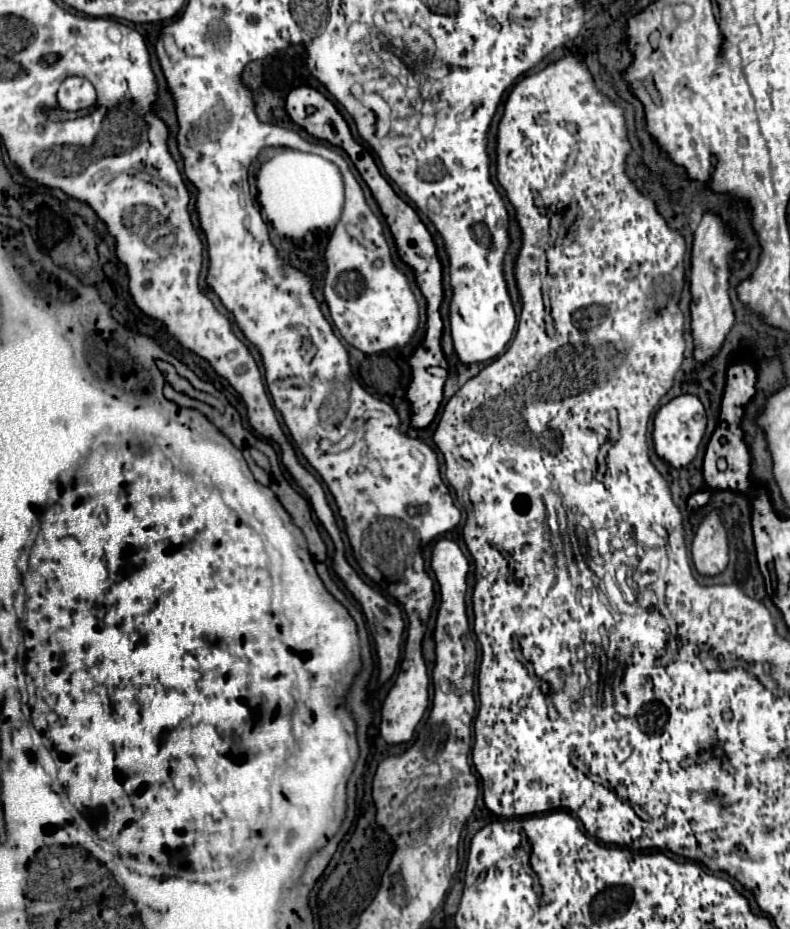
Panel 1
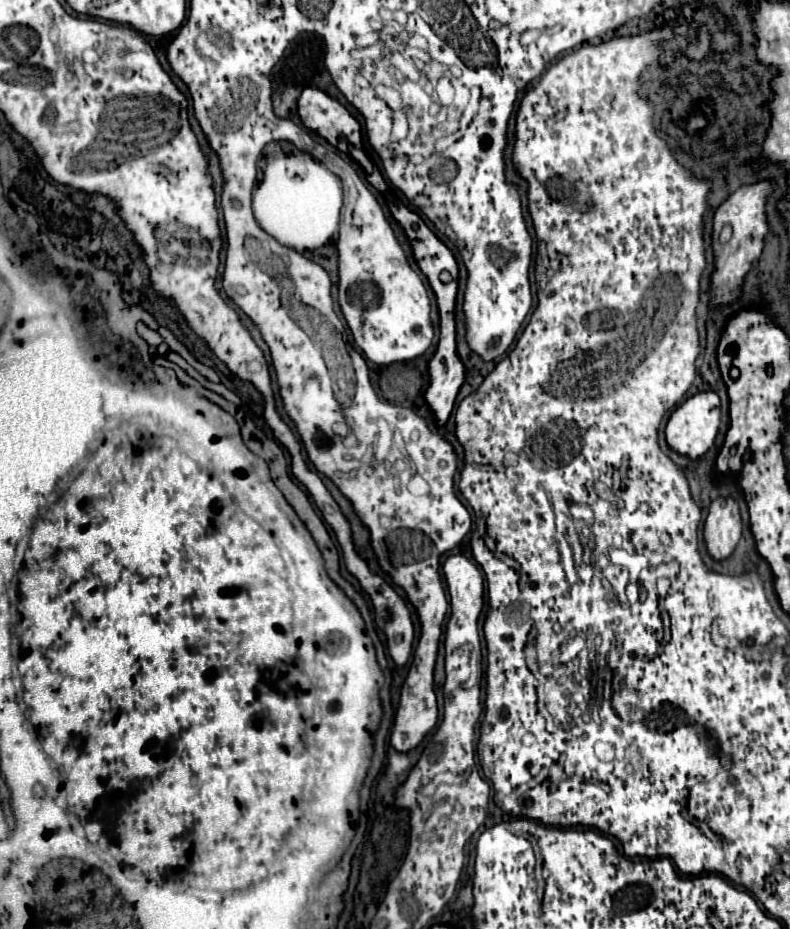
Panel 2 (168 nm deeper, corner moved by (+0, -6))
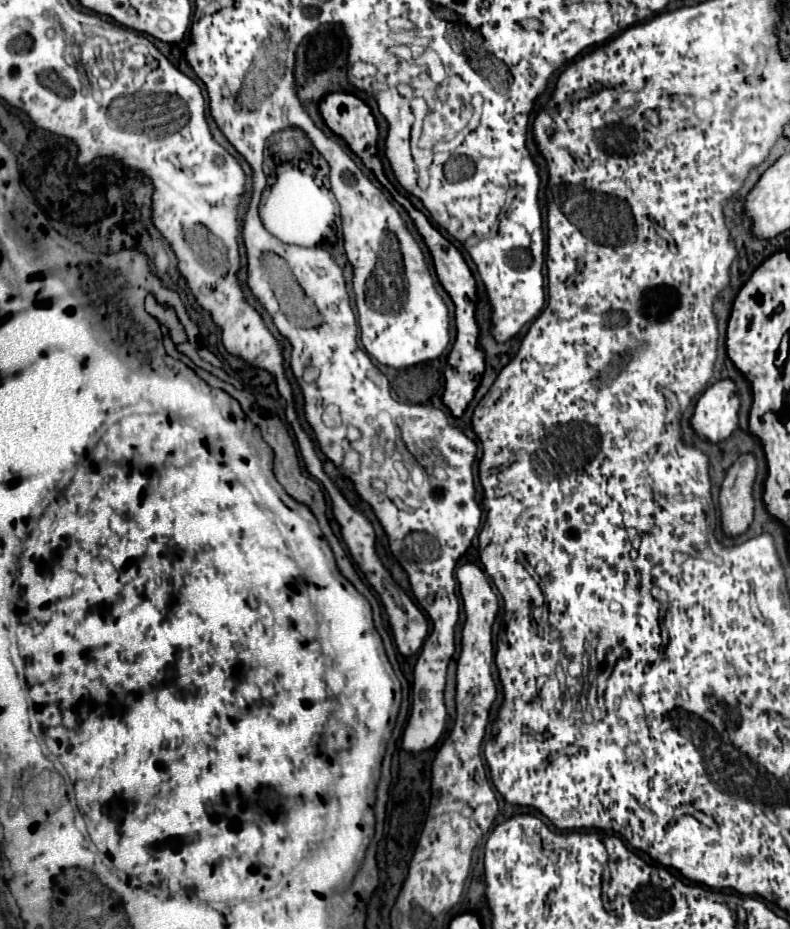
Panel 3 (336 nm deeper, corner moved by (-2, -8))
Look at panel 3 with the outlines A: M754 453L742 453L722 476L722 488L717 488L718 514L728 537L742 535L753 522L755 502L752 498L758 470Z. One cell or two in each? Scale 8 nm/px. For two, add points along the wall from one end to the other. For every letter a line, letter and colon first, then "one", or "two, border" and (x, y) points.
A: one

